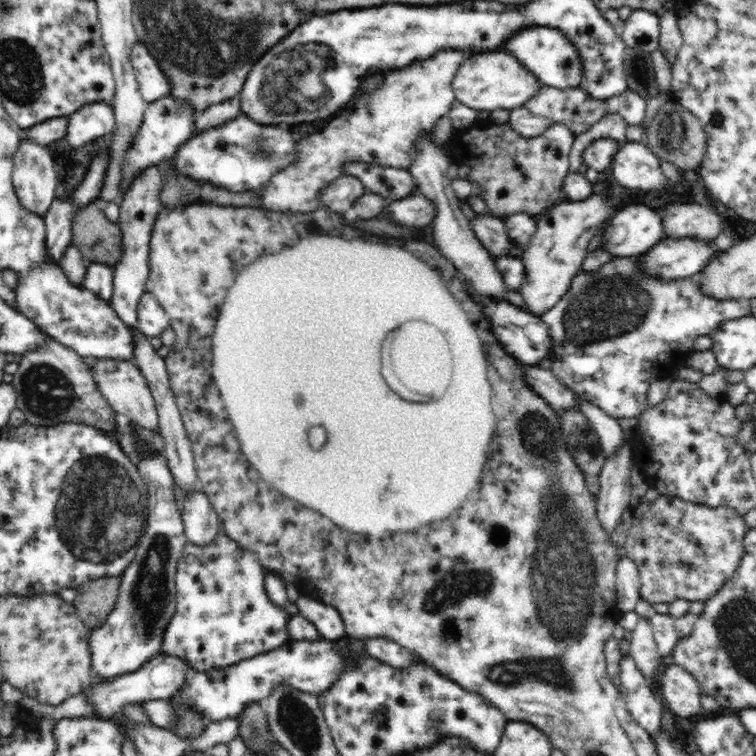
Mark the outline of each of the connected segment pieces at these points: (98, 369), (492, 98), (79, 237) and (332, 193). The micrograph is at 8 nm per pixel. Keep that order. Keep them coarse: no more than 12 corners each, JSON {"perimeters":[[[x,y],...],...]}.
{"perimeters":[[[98,359],[98,392],[117,412],[159,432],[146,377],[133,361]],[[502,50],[468,55],[452,81],[458,102],[512,110],[542,88]],[[96,203],[79,211],[72,245],[87,262],[114,267],[121,229]],[[342,174],[320,191],[321,208],[342,215],[368,190]]]}

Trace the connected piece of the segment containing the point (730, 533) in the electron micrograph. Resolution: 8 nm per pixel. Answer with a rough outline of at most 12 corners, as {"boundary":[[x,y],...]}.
{"boundary":[[659,495],[622,549],[650,604],[707,601],[744,556],[730,507]]}

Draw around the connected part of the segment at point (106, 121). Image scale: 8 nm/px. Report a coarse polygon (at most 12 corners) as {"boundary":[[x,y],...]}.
{"boundary":[[83,106],[67,117],[63,138],[72,148],[111,134],[113,107]]}

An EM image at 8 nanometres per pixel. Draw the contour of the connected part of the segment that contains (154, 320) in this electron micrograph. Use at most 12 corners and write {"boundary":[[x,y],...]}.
{"boundary":[[142,294],[137,306],[140,332],[154,342],[170,326],[158,299]]}

